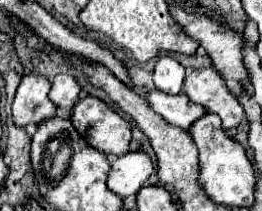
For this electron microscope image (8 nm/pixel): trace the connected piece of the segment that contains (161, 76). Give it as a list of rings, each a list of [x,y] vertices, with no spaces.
[[[170,56],[160,58],[152,76],[154,76],[154,86],[160,92],[166,92],[166,94],[180,94],[182,92],[184,66],[178,60],[174,60]]]

